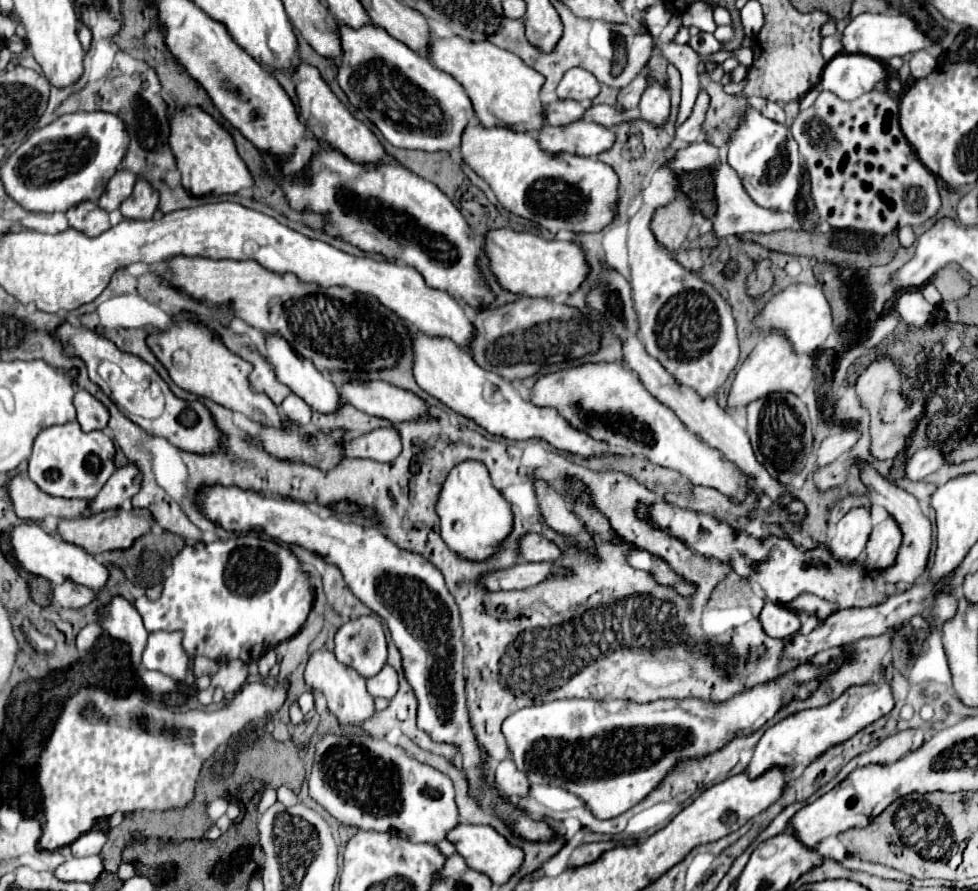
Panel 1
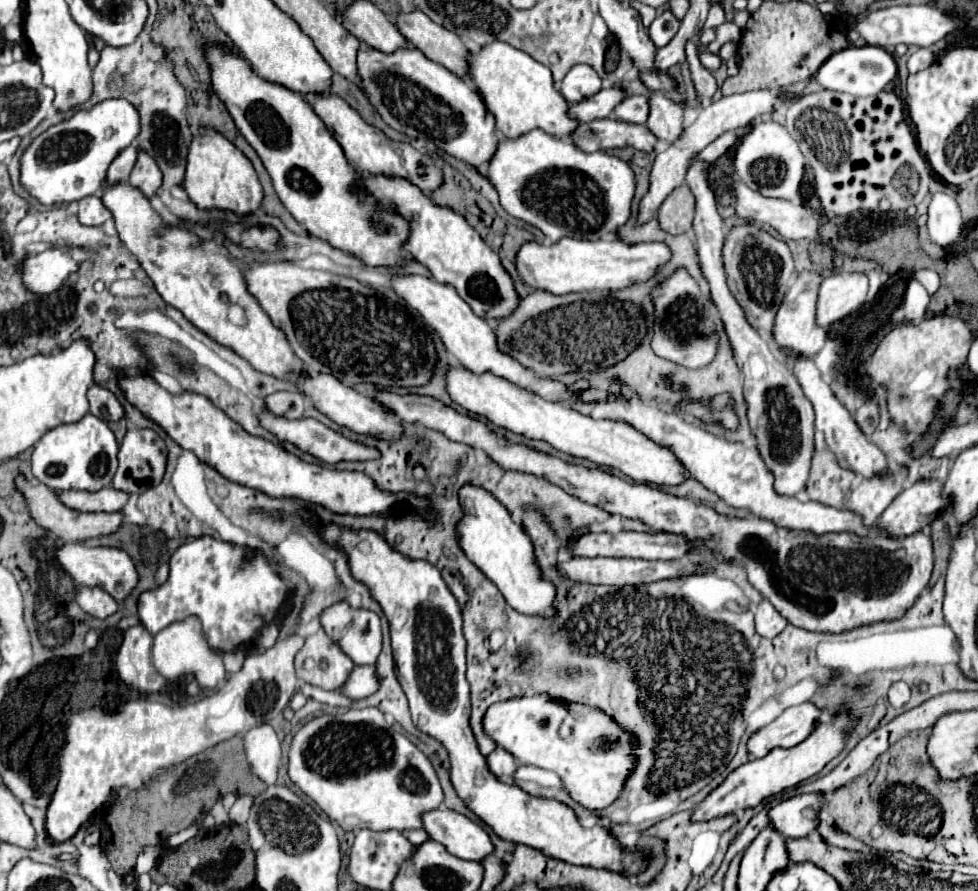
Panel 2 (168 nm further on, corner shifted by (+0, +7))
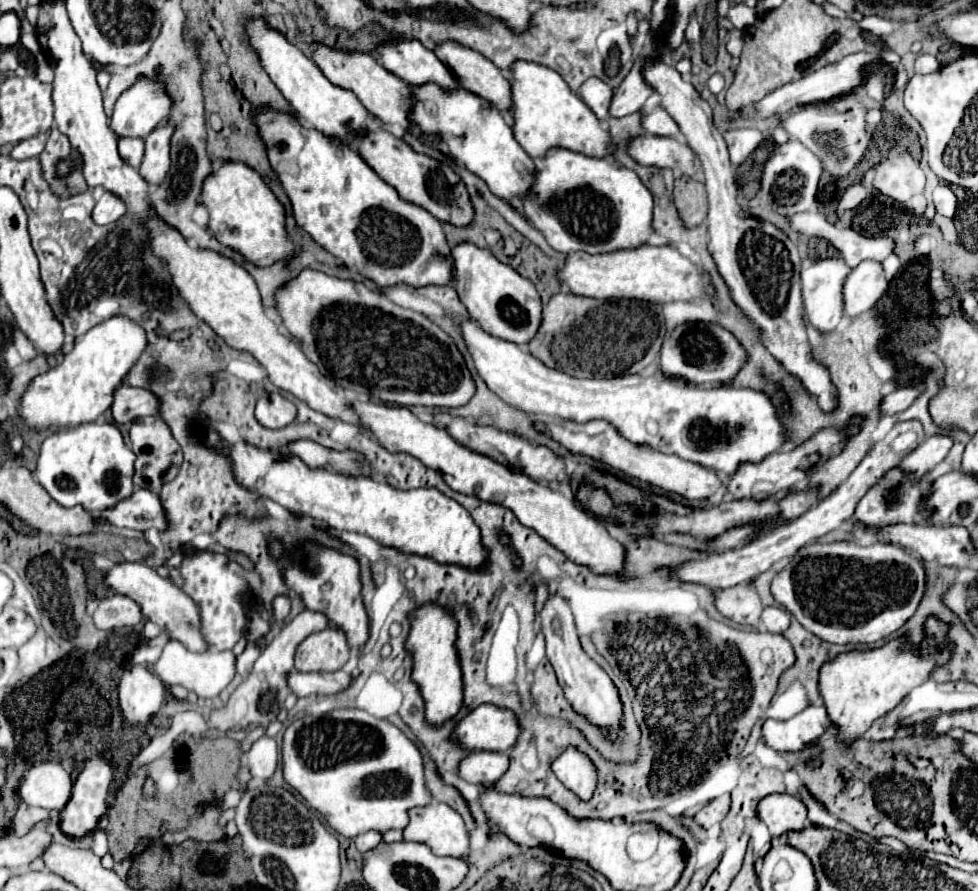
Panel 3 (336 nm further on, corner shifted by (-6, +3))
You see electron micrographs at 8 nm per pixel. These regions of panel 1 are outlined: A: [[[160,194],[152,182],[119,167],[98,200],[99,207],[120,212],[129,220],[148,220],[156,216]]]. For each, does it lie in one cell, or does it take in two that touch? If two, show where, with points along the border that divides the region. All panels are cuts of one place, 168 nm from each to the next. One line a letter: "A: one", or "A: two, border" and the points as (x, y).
A: two, border (138, 177), (134, 182), (132, 191), (120, 203), (118, 208)

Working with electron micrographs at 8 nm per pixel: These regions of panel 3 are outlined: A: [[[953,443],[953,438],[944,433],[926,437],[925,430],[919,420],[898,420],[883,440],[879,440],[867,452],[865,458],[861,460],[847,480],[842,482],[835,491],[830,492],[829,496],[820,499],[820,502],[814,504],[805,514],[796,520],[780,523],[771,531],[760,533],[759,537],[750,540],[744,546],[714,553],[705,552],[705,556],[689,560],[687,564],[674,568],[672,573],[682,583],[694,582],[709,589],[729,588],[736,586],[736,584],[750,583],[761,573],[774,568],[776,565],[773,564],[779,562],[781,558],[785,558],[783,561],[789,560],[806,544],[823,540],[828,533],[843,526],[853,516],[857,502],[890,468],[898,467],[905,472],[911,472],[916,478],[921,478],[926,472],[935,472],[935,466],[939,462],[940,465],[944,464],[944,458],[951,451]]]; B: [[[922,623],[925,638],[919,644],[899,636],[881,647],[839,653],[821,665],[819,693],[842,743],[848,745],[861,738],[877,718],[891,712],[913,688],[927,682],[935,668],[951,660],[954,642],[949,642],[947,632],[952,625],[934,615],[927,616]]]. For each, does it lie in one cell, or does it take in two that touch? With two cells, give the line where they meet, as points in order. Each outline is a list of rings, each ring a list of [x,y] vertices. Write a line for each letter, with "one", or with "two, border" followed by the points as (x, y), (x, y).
A: two, border (926, 437), (911, 451), (898, 466)
B: one

